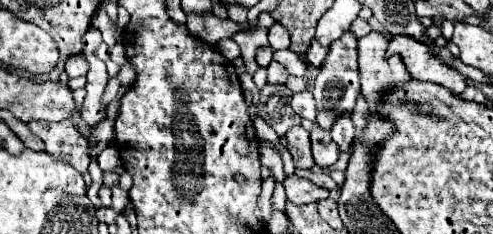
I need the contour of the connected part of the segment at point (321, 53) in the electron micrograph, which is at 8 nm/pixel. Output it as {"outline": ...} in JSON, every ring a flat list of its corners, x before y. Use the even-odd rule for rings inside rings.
{"outline":[[313,39,311,47,309,47,309,51,307,51,307,61,309,61,313,67,321,67,323,61,325,61,325,57,327,57,327,53,329,53,329,49,323,47,323,45,319,45,317,39]]}

